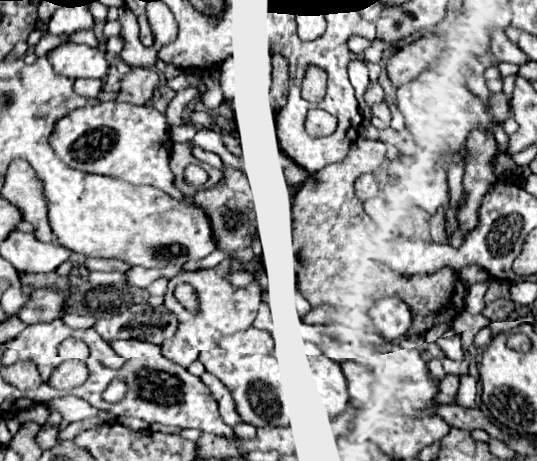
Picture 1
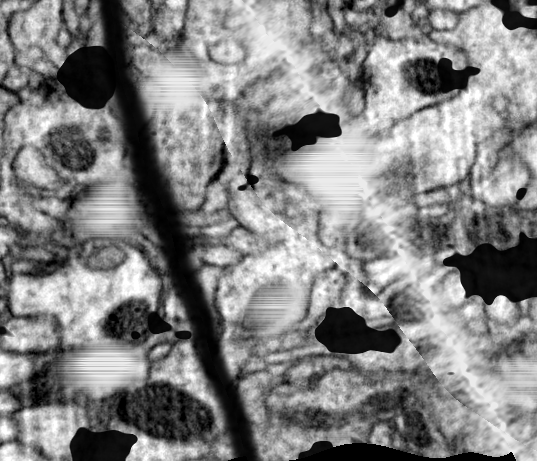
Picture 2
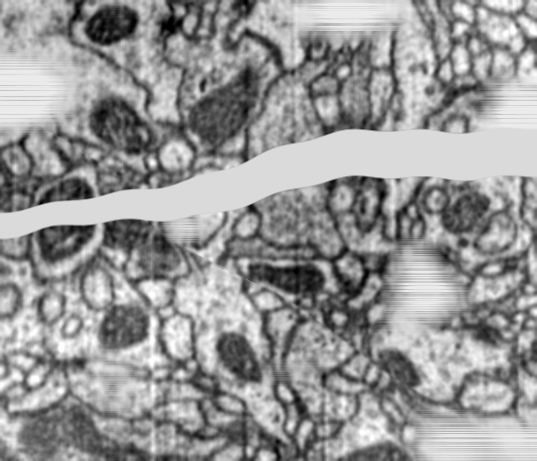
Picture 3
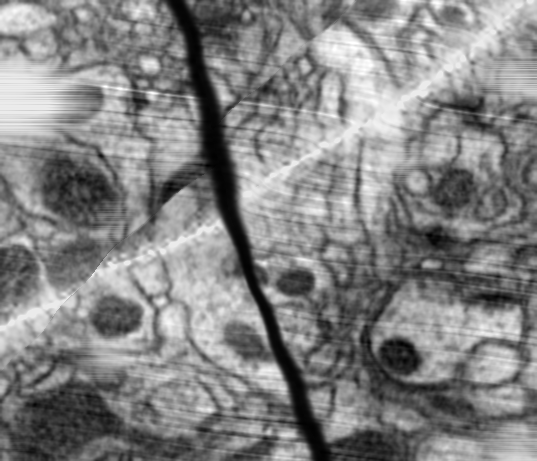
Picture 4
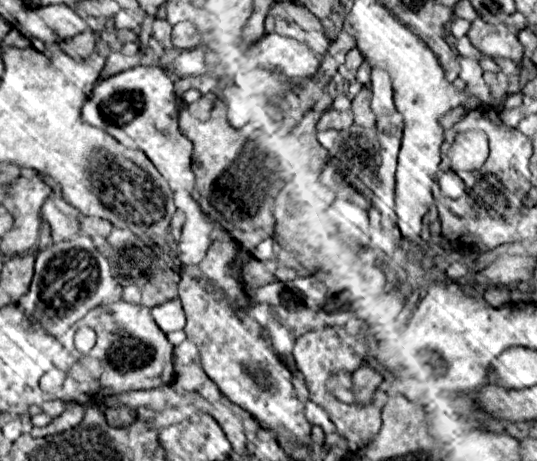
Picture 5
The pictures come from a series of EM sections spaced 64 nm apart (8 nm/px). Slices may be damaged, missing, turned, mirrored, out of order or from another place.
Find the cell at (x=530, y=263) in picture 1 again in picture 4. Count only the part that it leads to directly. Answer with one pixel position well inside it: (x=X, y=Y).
(x=494, y=203)

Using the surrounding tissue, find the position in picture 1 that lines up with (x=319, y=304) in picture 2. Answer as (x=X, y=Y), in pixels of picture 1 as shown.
(x=223, y=407)

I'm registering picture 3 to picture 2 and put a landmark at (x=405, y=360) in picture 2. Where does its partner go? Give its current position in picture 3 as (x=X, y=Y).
(x=101, y=409)

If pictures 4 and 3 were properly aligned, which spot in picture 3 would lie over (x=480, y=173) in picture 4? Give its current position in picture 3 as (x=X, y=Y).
(x=496, y=201)

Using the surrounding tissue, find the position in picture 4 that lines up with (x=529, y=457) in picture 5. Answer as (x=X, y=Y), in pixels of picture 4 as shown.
(x=488, y=457)

